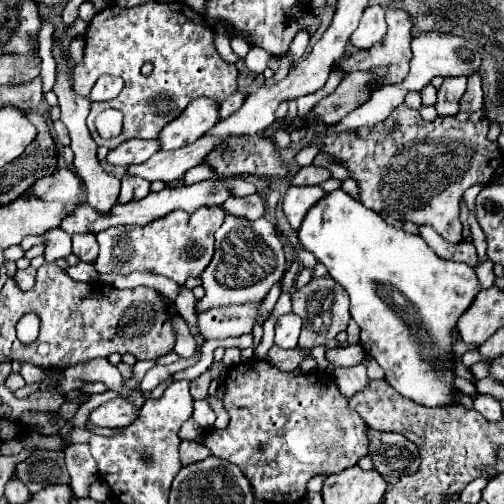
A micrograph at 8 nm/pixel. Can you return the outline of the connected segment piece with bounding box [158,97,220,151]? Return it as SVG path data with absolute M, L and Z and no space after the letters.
M200 97L184 109L184 113L168 123L164 127L164 133L160 133L162 151L168 149L180 149L196 139L200 139L216 121L220 119L220 101L210 97Z

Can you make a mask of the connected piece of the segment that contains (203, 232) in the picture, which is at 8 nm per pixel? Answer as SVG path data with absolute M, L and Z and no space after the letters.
M218 205L200 207L194 213L172 211L146 225L120 225L96 235L100 253L94 263L98 273L128 275L132 271L150 271L184 285L188 277L198 277L214 255L214 233L224 221L224 209Z

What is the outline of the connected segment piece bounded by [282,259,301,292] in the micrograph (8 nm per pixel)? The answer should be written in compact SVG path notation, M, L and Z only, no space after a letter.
M294 259L292 262L293 265L287 270L288 273L285 273L282 281L282 292L291 292L295 282L297 272L300 271L300 262L298 259Z

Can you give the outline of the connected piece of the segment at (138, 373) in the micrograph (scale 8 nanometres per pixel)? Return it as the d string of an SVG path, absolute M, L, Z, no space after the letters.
M154 360L137 361L133 366L133 376L129 381L125 381L124 385L129 389L135 389L143 379L146 371L156 364Z

